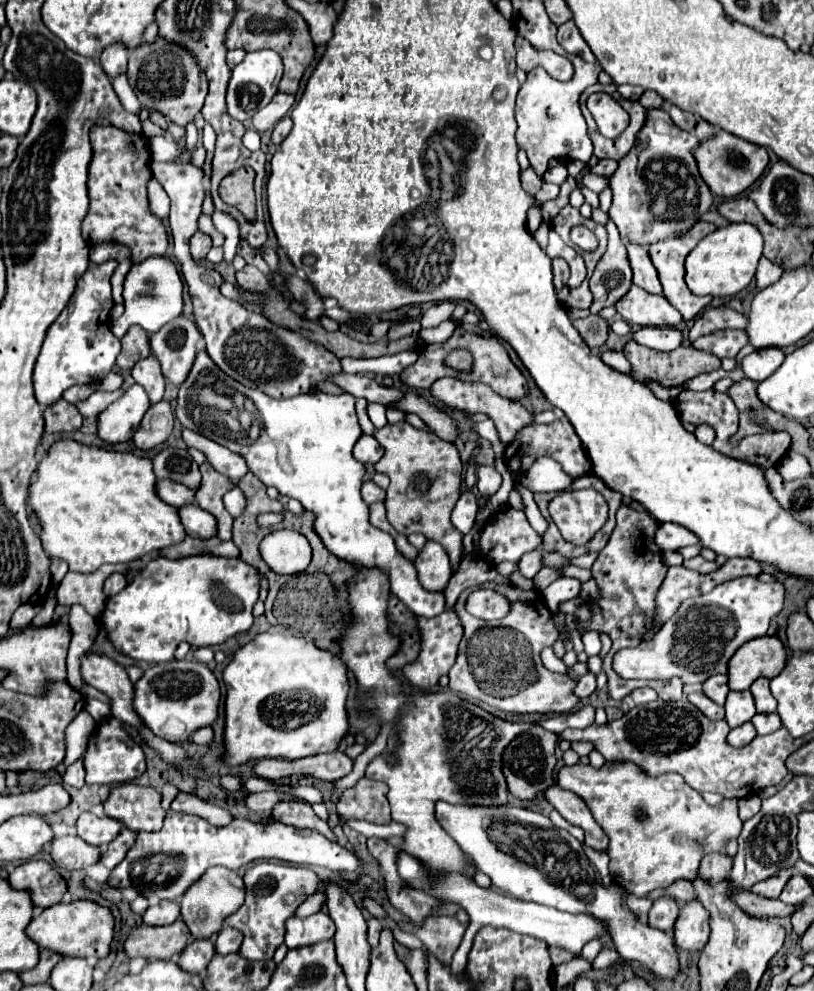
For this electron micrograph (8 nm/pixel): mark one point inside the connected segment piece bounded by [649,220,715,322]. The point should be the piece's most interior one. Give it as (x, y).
(668, 257)

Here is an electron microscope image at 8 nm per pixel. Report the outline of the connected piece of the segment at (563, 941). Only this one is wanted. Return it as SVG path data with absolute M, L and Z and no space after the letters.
M401 854L397 858L397 868L399 868L399 874L415 884L417 888L423 888L427 892L431 892L433 896L441 898L441 900L449 900L449 902L455 902L459 904L461 908L467 910L467 914L471 916L471 926L469 930L465 932L457 952L453 954L453 962L451 962L451 972L453 974L461 974L465 964L467 964L467 954L471 950L471 942L477 934L479 928L483 926L495 926L495 928L509 928L513 932L519 932L519 934L527 934L527 936L533 936L533 938L539 938L543 942L547 942L549 946L559 946L567 952L571 952L573 956L579 956L581 948L597 938L599 934L605 934L605 926L595 920L593 916L583 916L583 914L569 914L569 912L559 912L555 908L549 908L549 906L541 906L541 904L533 904L533 902L523 902L523 900L517 900L513 896L505 896L505 894L499 894L495 892L493 888L479 888L473 880L467 880L465 876L461 874L441 874L437 878L429 878L427 876L427 870L423 868L421 862L417 862L413 856L407 856L407 854Z

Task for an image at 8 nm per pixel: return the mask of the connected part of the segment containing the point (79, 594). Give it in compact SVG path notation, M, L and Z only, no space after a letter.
M105 564L97 568L97 572L85 576L77 572L67 572L65 578L61 580L57 588L57 604L71 608L73 604L81 604L91 616L99 616L105 604L105 594L103 594L103 582L111 572L121 572L127 574L125 564Z

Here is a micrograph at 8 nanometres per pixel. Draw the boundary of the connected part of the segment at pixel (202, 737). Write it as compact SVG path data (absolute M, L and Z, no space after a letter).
M203 726L203 728L195 730L191 738L195 744L209 744L213 740L213 730L211 730L211 726Z

